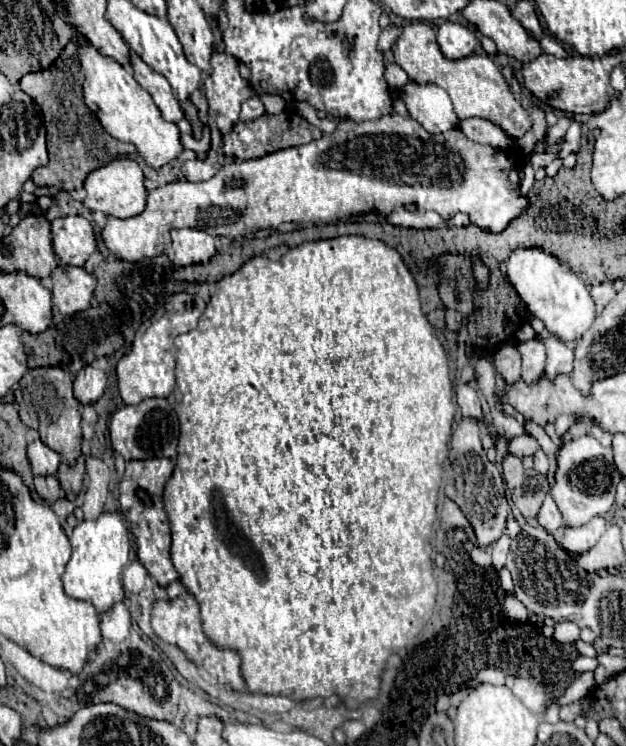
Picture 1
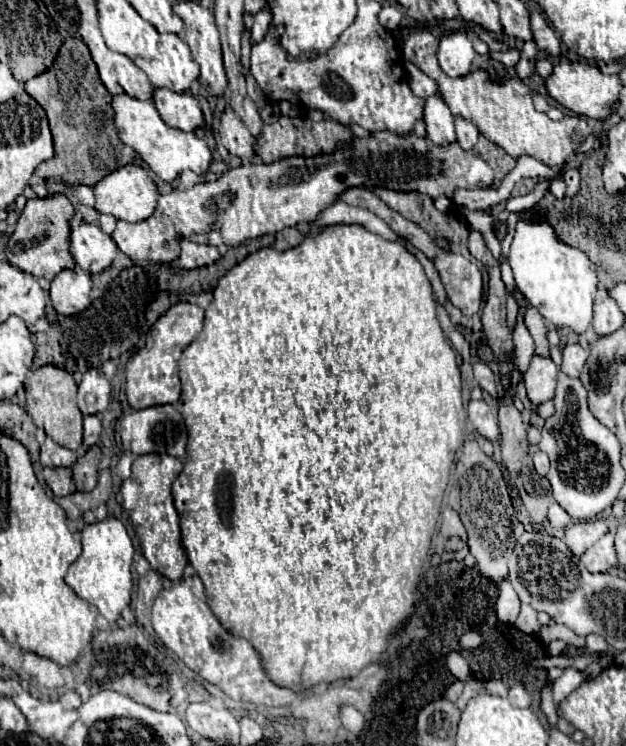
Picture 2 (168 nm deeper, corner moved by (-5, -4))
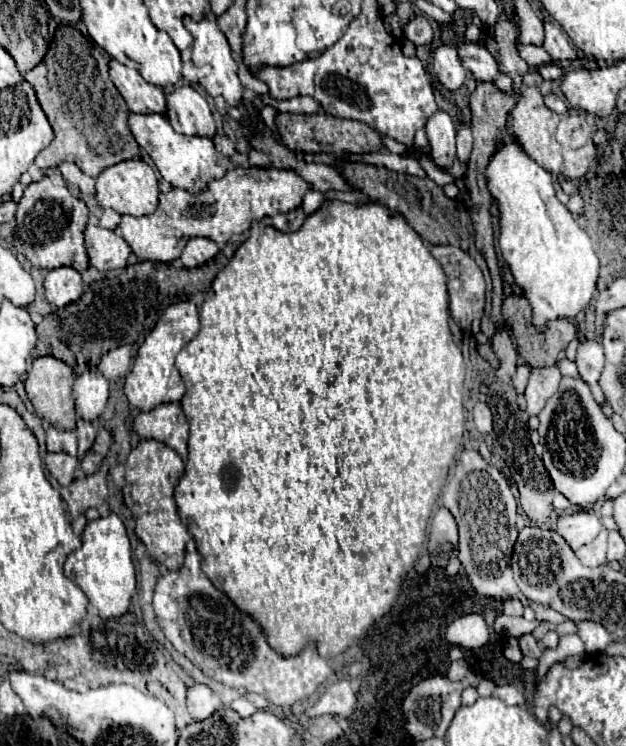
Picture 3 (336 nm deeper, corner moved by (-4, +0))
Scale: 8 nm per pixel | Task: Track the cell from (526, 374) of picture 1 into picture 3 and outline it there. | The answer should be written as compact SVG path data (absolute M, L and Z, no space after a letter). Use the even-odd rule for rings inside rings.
M551 366L551 368L533 368L531 378L525 390L525 400L527 400L527 414L539 414L545 402L557 392L561 382L561 372Z

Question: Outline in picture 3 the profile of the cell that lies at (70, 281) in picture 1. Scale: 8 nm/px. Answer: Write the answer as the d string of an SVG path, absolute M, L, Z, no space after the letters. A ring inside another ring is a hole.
M63 266L63 268L49 270L43 286L45 286L47 300L57 308L63 308L63 306L75 302L83 294L81 274L75 268Z

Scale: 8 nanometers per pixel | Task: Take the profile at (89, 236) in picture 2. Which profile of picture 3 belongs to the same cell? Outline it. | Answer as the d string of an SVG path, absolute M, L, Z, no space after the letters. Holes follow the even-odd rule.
M89 224L85 230L85 246L91 266L101 272L125 268L131 256L131 248L121 236L117 236L113 230L99 228L93 224Z

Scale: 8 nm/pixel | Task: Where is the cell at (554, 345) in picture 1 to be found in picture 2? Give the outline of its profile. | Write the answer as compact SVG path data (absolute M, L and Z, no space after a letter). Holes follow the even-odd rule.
M566 344L564 350L562 350L562 364L560 364L560 370L570 376L570 378L576 378L580 372L582 372L582 366L586 362L586 350L578 344Z

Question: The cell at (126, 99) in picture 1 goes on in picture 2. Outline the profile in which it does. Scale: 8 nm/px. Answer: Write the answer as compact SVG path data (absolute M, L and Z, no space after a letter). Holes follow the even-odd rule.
M112 94L110 104L114 108L114 126L118 128L120 140L132 146L158 178L162 178L164 182L172 182L186 168L198 174L204 174L208 170L212 154L206 142L198 140L190 132L166 126L166 122L156 112L152 100L138 100L130 94Z

